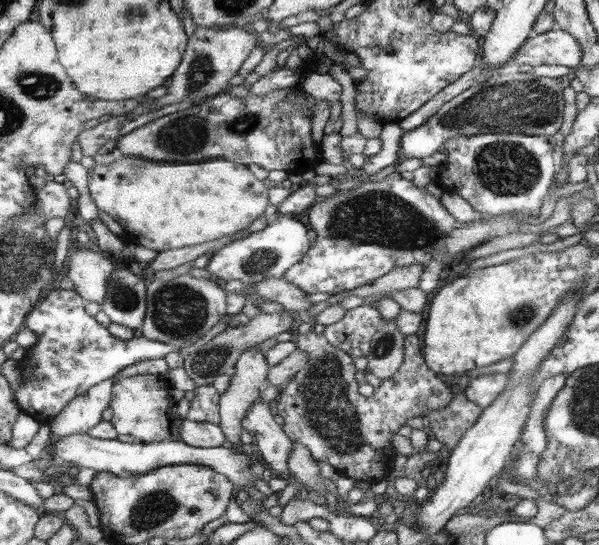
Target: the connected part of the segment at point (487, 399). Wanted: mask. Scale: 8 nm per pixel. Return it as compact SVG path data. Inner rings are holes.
M493 373L476 376L469 380L464 395L480 408L492 404L508 386L511 376L508 373Z

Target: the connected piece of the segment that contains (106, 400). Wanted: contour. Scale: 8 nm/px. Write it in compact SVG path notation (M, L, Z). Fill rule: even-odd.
M114 377L92 386L84 393L75 395L63 412L57 414L51 422L53 438L70 436L72 434L86 434L96 427L104 412L111 404L110 395L114 386Z

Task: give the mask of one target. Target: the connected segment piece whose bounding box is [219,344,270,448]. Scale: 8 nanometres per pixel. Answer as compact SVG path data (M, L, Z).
M258 344L250 346L248 350L244 350L240 354L240 358L234 366L234 374L230 378L229 387L219 398L219 414L221 422L220 429L224 432L227 439L227 445L231 448L236 448L236 444L240 441L240 420L244 419L244 415L256 403L258 399L258 386L264 378L268 378L268 361L266 356L260 352Z

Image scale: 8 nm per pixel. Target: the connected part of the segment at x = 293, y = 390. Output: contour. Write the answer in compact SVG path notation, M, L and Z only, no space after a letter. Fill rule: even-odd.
M294 331L293 341L297 350L308 354L309 364L280 387L277 414L284 419L283 430L295 443L306 446L314 461L327 463L342 477L370 484L384 480L396 456L390 438L414 414L423 418L426 411L450 403L454 396L438 378L438 373L424 364L426 356L417 334L405 335L404 362L392 377L382 380L370 397L358 392L353 356L329 343L323 333Z

